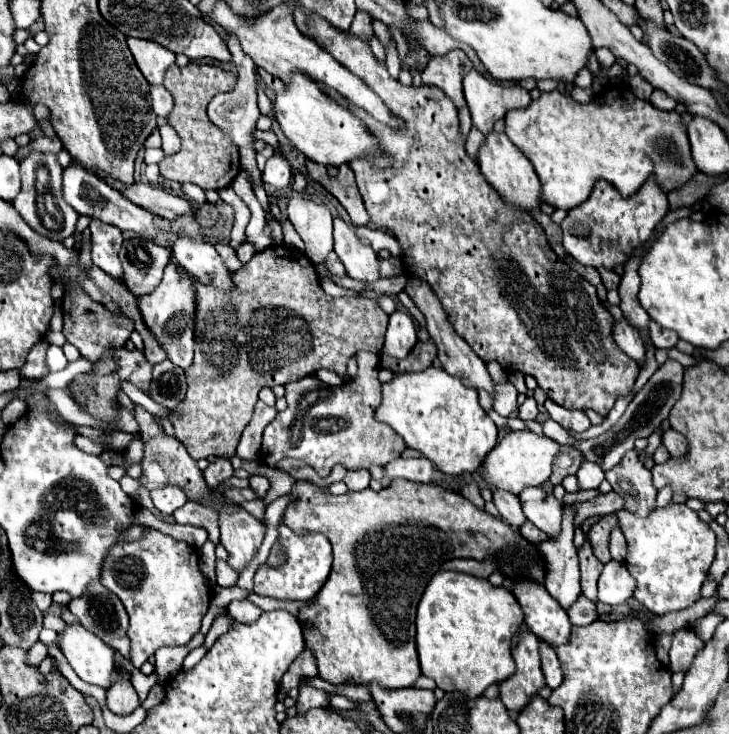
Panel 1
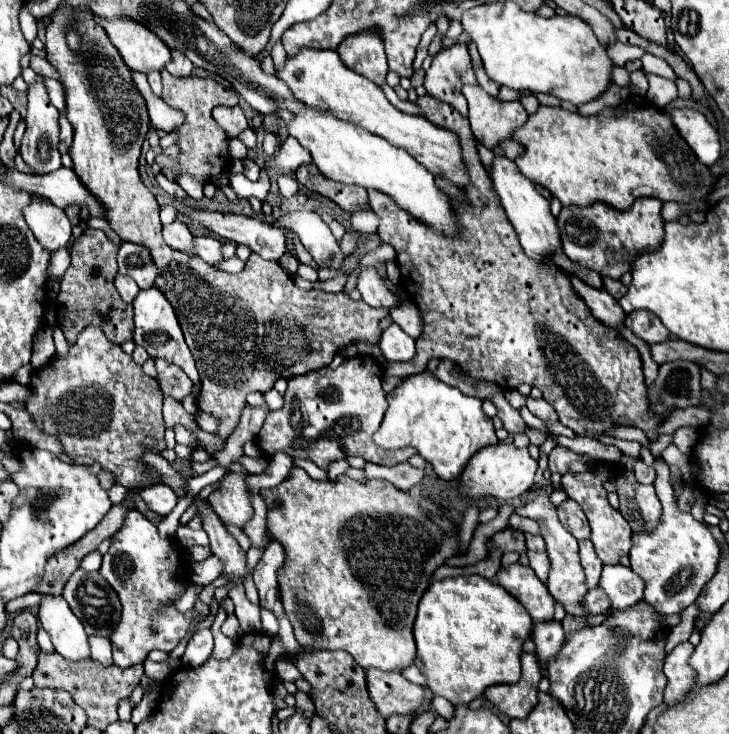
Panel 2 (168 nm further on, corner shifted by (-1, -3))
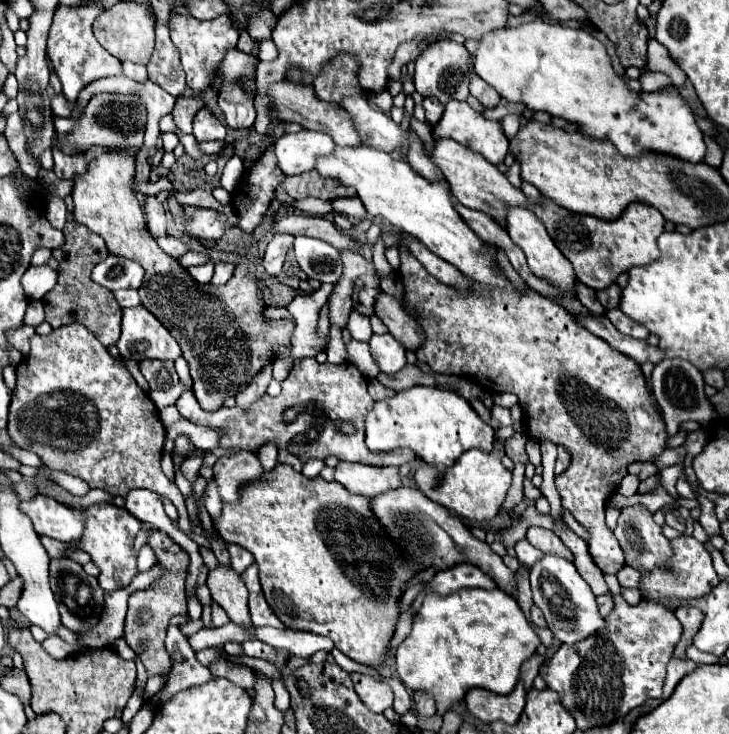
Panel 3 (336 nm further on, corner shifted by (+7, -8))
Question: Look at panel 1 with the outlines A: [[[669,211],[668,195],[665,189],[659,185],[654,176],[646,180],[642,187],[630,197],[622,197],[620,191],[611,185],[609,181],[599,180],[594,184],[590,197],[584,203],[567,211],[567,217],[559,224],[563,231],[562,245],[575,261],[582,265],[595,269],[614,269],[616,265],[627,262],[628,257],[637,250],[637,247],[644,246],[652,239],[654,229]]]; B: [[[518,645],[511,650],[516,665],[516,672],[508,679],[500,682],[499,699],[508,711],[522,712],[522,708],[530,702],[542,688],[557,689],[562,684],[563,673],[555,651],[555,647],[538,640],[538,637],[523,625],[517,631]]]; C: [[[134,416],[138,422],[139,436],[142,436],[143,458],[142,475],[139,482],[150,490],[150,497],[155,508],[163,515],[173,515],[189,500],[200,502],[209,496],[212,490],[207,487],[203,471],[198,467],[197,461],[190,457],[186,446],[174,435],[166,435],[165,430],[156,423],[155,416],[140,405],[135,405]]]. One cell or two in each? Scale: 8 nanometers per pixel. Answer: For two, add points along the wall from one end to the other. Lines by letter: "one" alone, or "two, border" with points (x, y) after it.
A: one
B: two, border (540, 641), (538, 650), (540, 666), (547, 685)
C: two, border (150, 491), (166, 484), (176, 484), (188, 500)

